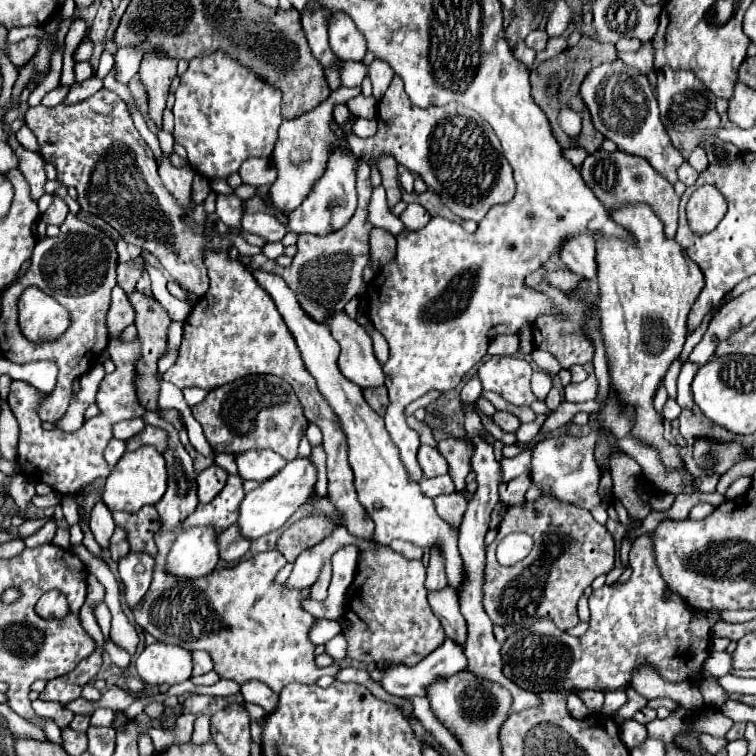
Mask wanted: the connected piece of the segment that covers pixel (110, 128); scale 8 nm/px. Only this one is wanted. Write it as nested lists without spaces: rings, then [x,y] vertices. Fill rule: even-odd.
[[[101,88],[91,98],[73,104],[73,106],[35,106],[27,110],[25,124],[35,134],[39,142],[39,154],[45,162],[51,162],[57,168],[57,180],[65,186],[73,186],[79,192],[79,206],[99,218],[103,218],[107,224],[111,224],[129,244],[139,246],[141,250],[147,250],[159,258],[159,262],[165,266],[165,270],[173,276],[173,280],[197,296],[203,296],[209,288],[207,268],[203,266],[203,250],[228,251],[232,243],[221,237],[210,235],[198,235],[191,232],[191,228],[181,220],[183,210],[175,200],[171,200],[171,194],[165,190],[165,186],[159,180],[157,164],[153,158],[153,152],[145,144],[145,140],[139,136],[137,128],[133,126],[131,114],[127,104],[111,90]],[[97,178],[97,186],[87,186]]]

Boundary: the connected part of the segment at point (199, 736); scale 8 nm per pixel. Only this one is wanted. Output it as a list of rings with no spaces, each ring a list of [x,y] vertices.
[[[199,716],[194,724],[191,742],[196,745],[209,742],[211,739],[210,726],[210,717]]]

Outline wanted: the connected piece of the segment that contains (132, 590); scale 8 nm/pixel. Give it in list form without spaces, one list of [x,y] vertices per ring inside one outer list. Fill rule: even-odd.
[[[129,552],[127,558],[119,562],[119,576],[125,584],[125,602],[131,610],[139,604],[139,600],[149,590],[153,568],[155,568],[155,560],[143,554]]]

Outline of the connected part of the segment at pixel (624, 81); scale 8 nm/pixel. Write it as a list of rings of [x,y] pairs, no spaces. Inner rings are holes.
[[[621,60],[615,64],[601,64],[595,68],[595,72],[587,74],[587,80],[583,80],[581,96],[593,116],[593,126],[605,138],[613,140],[619,150],[645,158],[671,184],[677,182],[677,168],[685,162],[685,158],[671,144],[667,130],[659,120],[657,98],[647,84],[645,74],[639,74],[635,68],[623,64]]]

